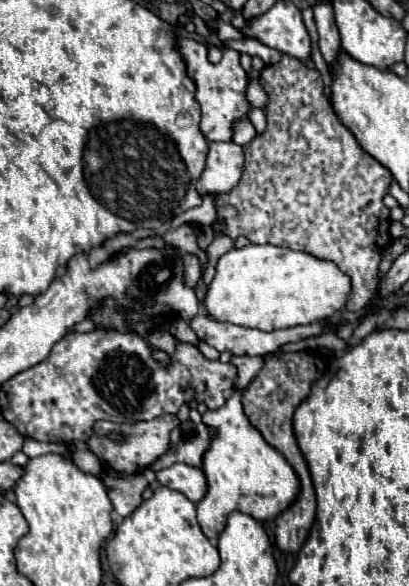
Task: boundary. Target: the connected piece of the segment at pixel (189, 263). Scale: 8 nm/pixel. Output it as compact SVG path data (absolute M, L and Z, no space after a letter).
M182 254L182 264L184 264L184 282L186 282L186 286L194 288L202 276L196 254Z

